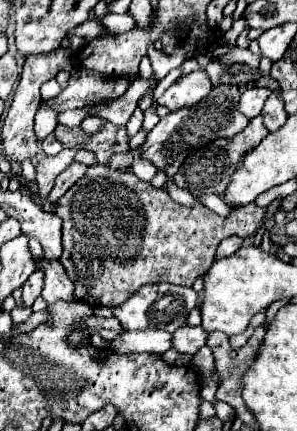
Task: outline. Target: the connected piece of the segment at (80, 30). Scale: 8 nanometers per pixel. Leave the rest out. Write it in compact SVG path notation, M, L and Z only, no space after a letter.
M85 20L81 26L77 26L77 30L69 30L69 38L71 36L83 36L85 40L93 40L101 32L103 32L101 20Z

